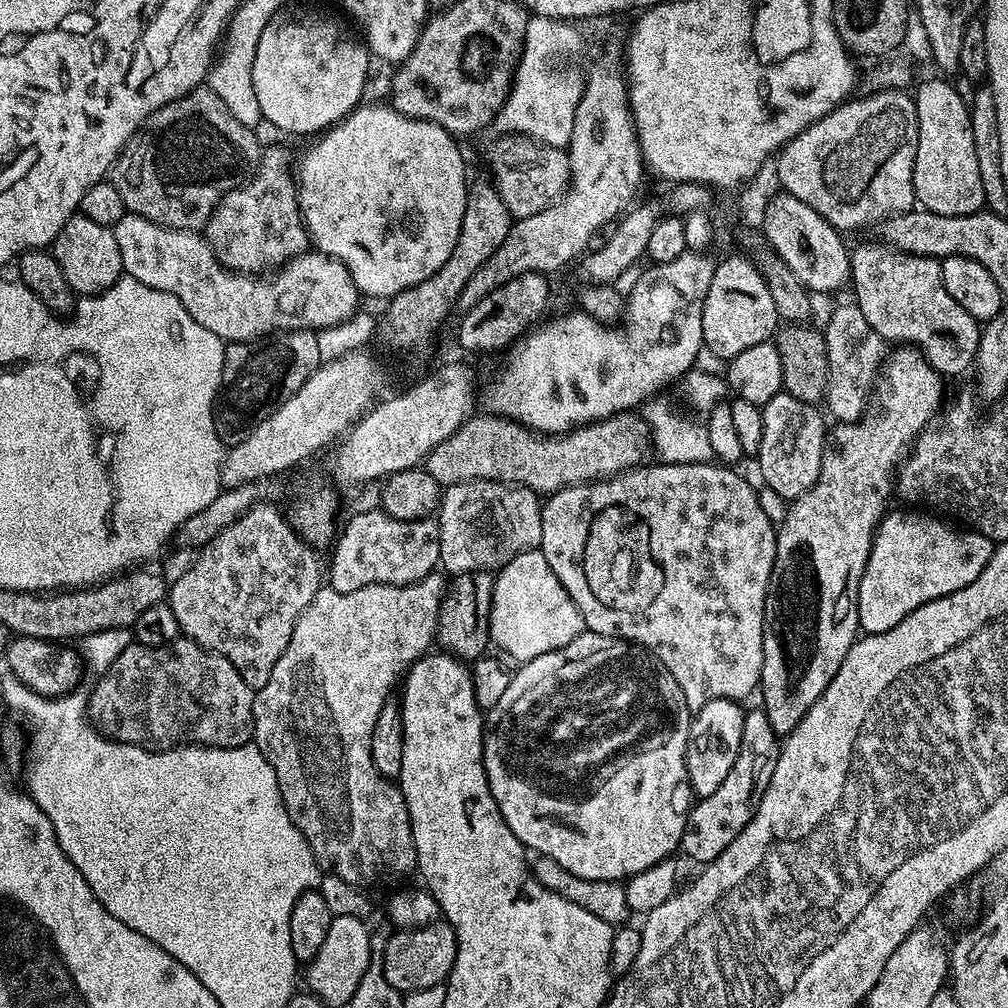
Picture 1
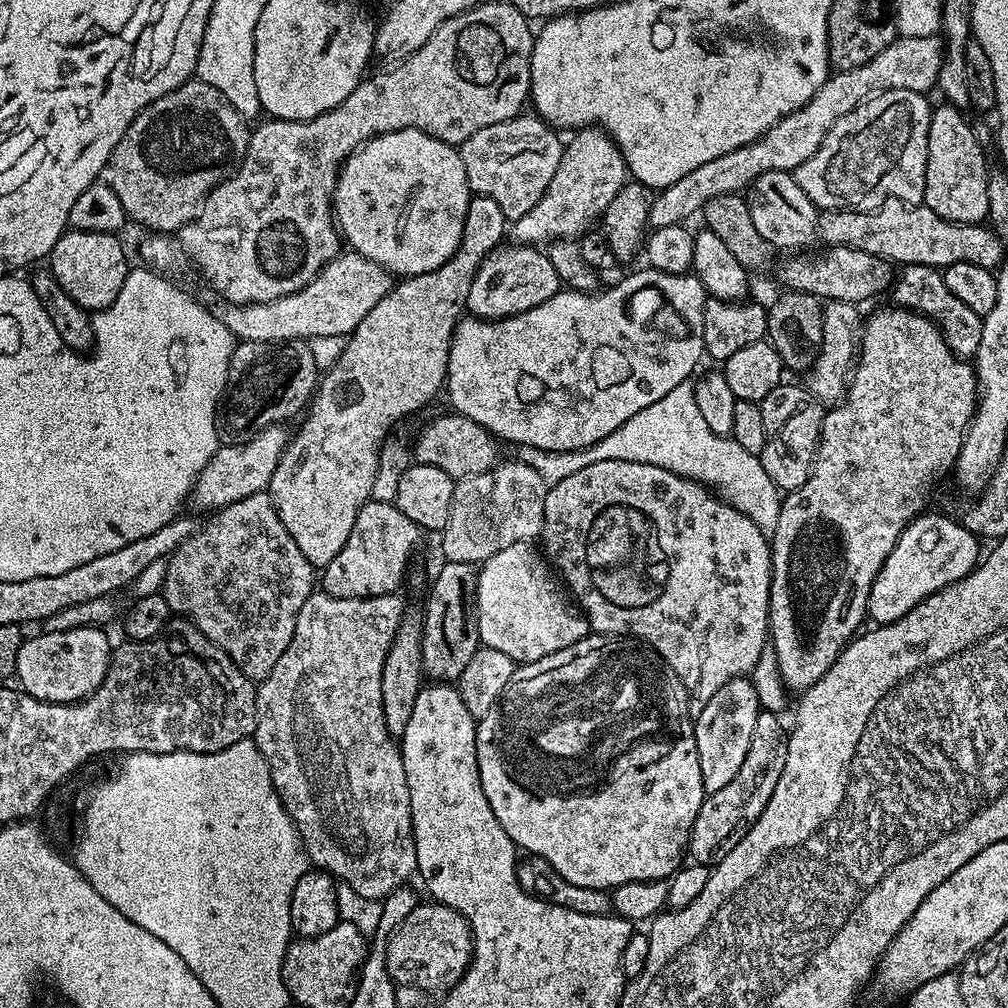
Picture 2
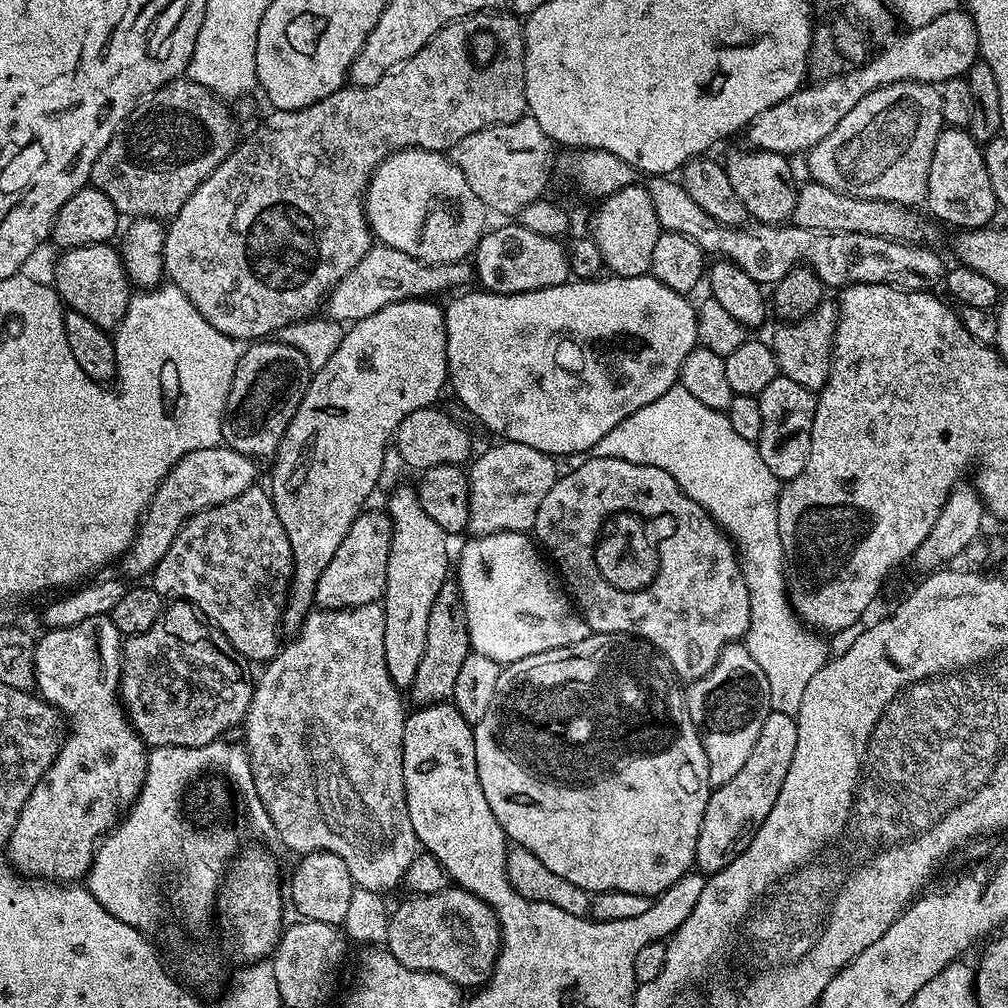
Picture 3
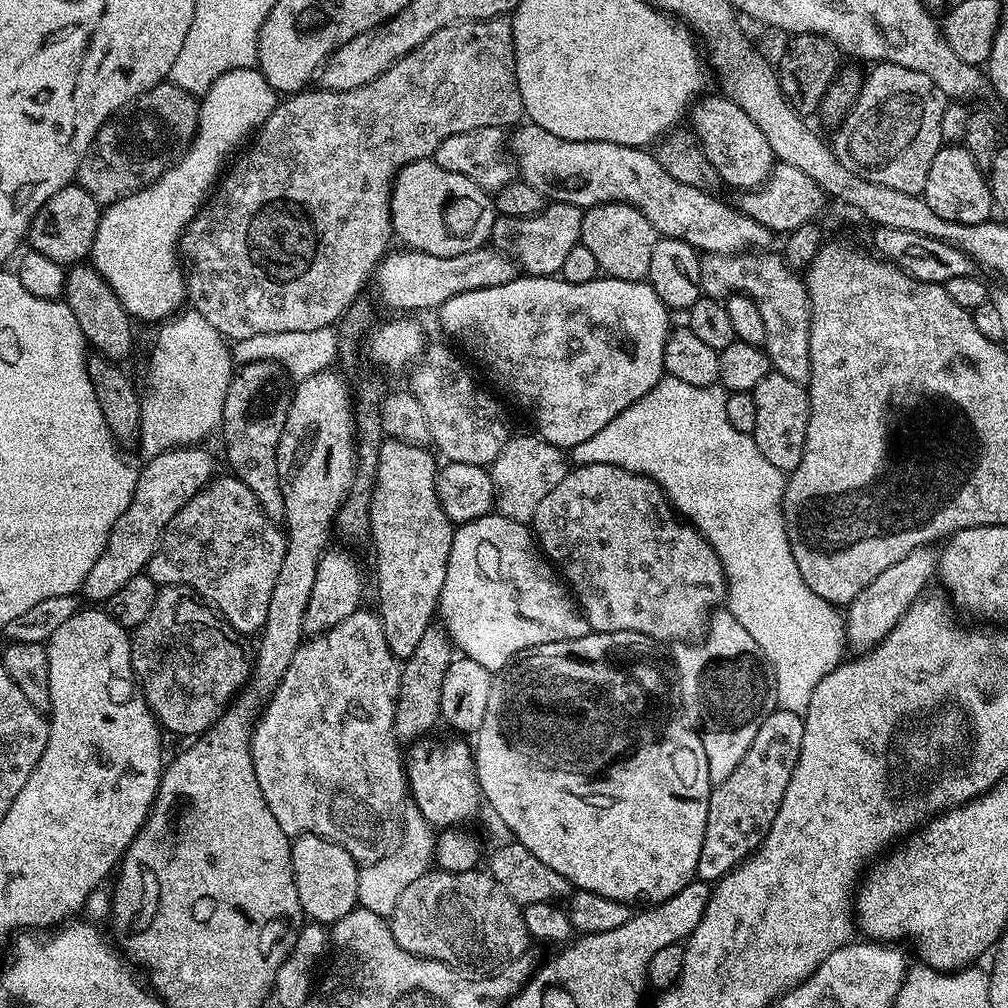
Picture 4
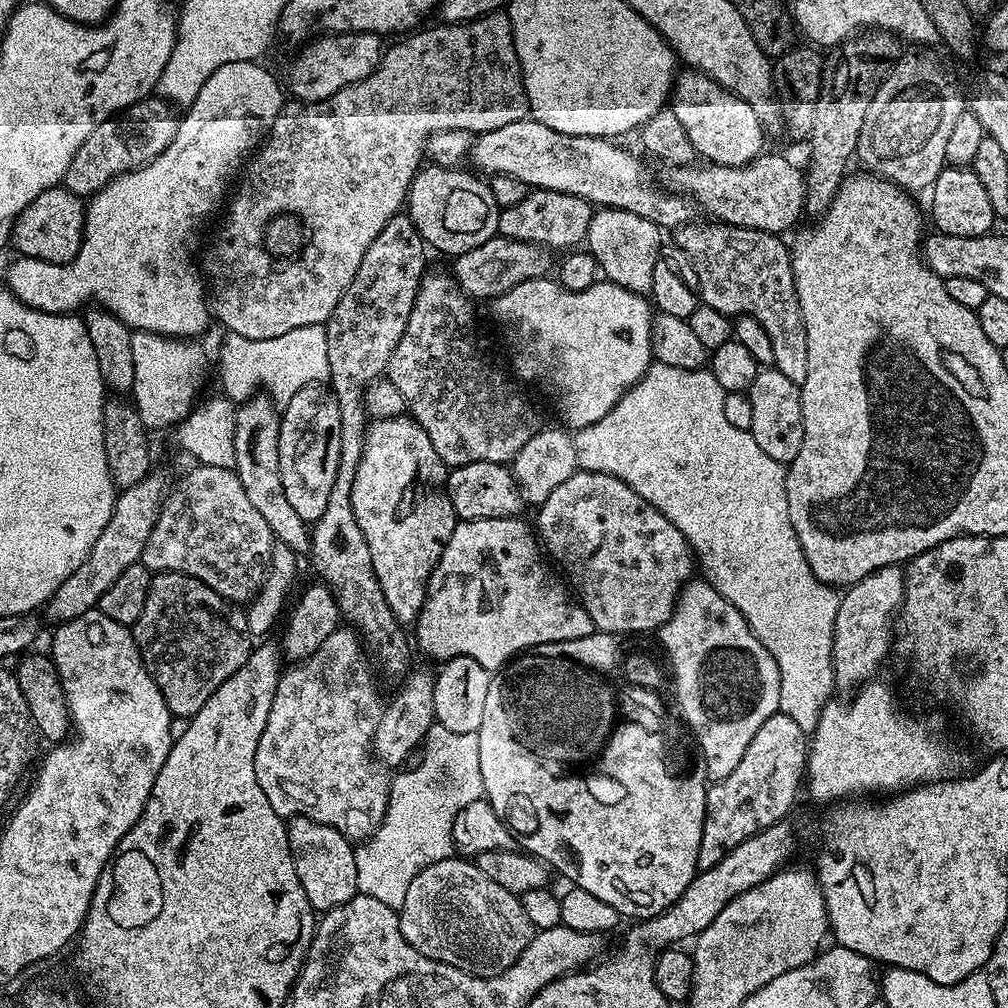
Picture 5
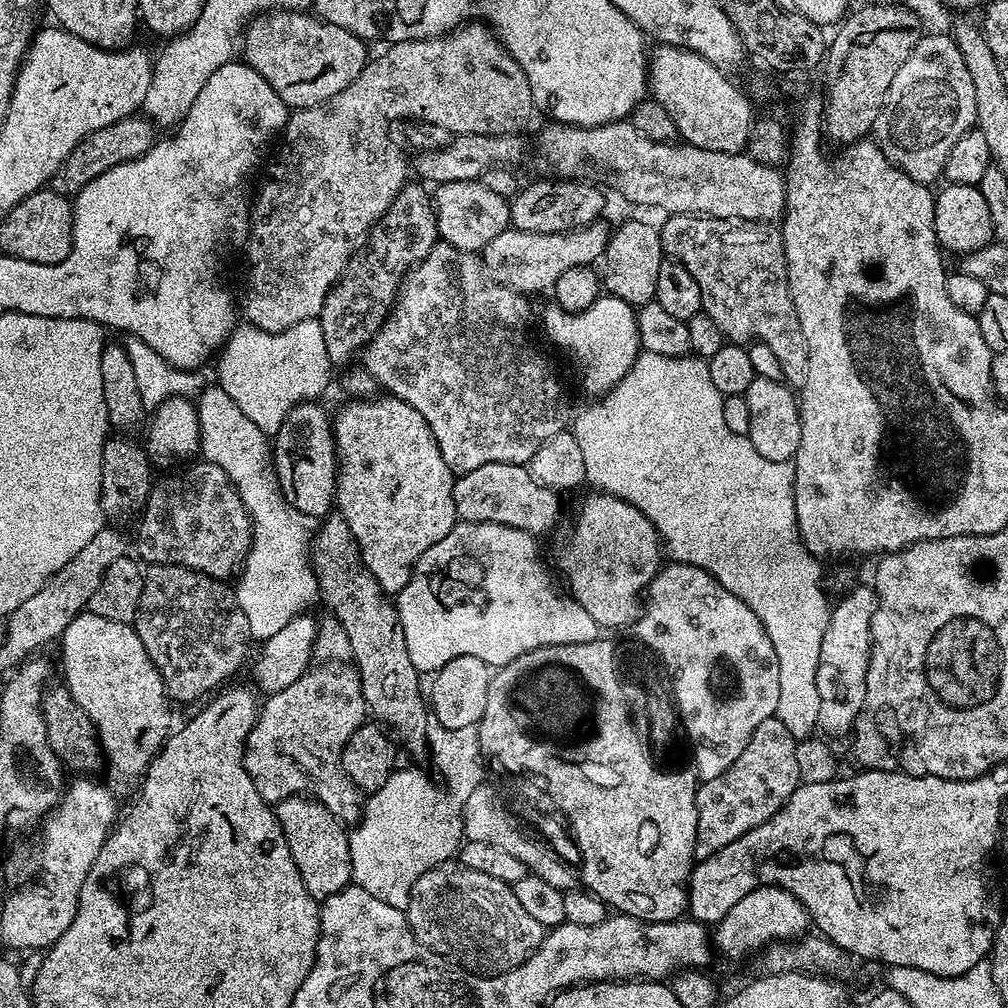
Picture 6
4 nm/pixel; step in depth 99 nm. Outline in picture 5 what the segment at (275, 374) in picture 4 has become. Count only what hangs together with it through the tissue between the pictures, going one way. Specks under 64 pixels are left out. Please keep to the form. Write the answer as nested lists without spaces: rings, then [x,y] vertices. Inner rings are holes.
[[[265,395],[245,400],[236,410],[236,477],[242,482],[242,490],[250,497],[250,503],[262,514],[273,537],[297,554],[309,553],[310,528],[298,518],[294,506],[286,502],[286,490],[282,490],[282,474],[278,466],[278,434],[280,412],[277,405]]]

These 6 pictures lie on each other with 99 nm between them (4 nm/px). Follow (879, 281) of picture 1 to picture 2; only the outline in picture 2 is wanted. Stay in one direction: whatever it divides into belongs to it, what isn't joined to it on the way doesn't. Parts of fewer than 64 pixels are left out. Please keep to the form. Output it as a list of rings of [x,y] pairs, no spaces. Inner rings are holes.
[[[909,264],[901,267],[891,285],[891,296],[893,305],[906,308],[909,312],[920,312],[929,320],[933,320],[940,327],[940,333],[944,336],[944,341],[948,344],[953,356],[975,357],[978,342],[982,342],[983,319],[978,314],[974,314],[974,310],[970,310],[970,306],[964,305],[959,298],[954,298],[954,294],[950,294],[941,269],[921,264]]]

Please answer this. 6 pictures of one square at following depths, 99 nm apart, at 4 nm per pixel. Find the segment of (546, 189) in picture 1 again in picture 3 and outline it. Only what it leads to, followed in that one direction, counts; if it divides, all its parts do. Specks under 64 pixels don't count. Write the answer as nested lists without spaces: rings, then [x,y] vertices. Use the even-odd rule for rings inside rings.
[[[525,114],[522,119],[509,124],[495,124],[474,134],[466,134],[465,138],[449,149],[448,157],[462,170],[470,190],[478,194],[489,213],[501,212],[504,218],[512,218],[519,214],[522,206],[545,195],[544,187],[552,176],[552,148],[554,149],[554,142],[542,130],[542,126],[538,126],[535,118]]]

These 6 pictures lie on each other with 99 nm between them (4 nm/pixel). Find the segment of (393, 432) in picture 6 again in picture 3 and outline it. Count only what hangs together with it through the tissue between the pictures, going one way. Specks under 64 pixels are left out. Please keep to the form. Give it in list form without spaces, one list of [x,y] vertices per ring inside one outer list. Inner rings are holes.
[[[399,486],[393,489],[387,498],[389,500],[388,505],[386,505],[386,511],[388,517],[392,520],[392,541],[390,542],[390,562],[386,566],[386,590],[382,597],[382,607],[386,618],[386,638],[382,638],[382,646],[386,646],[386,670],[390,674],[394,686],[401,690],[408,690],[411,689],[414,682],[414,674],[418,671],[418,662],[422,662],[422,650],[426,650],[426,626],[430,622],[430,606],[434,606],[434,598],[438,598],[442,586],[450,576],[450,564],[448,568],[448,540],[450,540],[450,536],[449,533],[442,530],[442,526],[438,526],[438,522],[434,522],[434,518],[430,518],[426,514],[426,510],[422,510],[415,487],[409,486],[409,488],[406,488],[406,486]]]

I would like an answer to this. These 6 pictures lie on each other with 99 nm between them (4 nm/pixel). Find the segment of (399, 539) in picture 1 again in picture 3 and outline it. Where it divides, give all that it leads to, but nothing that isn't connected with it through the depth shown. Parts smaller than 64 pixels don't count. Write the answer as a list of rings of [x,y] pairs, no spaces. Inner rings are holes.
[[[365,510],[358,518],[354,518],[354,526],[350,526],[350,534],[342,538],[334,558],[326,565],[326,570],[318,578],[316,587],[316,604],[325,608],[357,608],[363,604],[377,603],[386,590],[386,566],[390,562],[390,542],[392,541],[392,520],[387,511],[371,512]]]

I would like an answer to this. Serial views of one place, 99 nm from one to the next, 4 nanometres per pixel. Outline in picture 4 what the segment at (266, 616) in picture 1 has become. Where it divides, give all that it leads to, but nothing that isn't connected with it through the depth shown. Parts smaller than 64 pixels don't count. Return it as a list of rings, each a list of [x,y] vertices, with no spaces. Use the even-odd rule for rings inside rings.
[[[231,474],[217,475],[194,498],[190,498],[174,514],[164,530],[160,545],[150,558],[146,574],[158,586],[179,584],[191,588],[199,599],[207,602],[228,621],[234,630],[242,634],[259,633],[266,622],[266,610],[270,607],[270,594],[274,594],[274,582],[282,571],[288,542],[286,532],[277,521],[269,518],[266,510],[254,498],[246,482]]]

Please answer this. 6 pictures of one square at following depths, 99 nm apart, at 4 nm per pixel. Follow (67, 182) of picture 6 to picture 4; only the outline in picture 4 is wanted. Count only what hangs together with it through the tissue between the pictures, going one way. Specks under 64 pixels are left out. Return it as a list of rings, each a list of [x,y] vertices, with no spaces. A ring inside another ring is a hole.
[[[165,82],[146,90],[98,130],[78,166],[75,183],[104,206],[148,187],[184,155],[196,136],[199,117],[197,97],[178,85]]]

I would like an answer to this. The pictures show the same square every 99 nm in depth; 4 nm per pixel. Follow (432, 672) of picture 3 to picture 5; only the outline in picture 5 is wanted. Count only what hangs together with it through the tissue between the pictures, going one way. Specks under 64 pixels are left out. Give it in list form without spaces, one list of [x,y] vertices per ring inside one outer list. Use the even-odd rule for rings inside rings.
[[[412,670],[403,677],[402,681],[404,685],[401,686],[396,697],[389,704],[387,701],[386,707],[381,711],[380,721],[370,745],[371,755],[388,770],[399,769],[404,764],[403,760],[415,748],[419,749],[423,745],[424,735],[430,730],[436,718],[434,714],[435,675],[431,671],[428,673]]]

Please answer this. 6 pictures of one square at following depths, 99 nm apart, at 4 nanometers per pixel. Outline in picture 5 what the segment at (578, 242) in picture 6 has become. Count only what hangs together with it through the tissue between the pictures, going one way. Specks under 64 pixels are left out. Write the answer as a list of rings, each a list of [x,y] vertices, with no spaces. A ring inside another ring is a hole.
[[[497,234],[482,242],[482,246],[474,246],[474,250],[466,250],[461,256],[455,257],[451,261],[450,272],[463,295],[469,298],[495,298],[522,282],[541,279],[547,273],[544,271],[548,268],[548,256],[549,253],[538,244],[527,244]]]

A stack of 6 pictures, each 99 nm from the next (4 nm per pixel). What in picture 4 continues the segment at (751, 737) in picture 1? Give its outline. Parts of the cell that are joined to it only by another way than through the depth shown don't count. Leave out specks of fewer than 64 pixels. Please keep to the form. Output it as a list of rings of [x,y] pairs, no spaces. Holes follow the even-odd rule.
[[[777,707],[766,722],[758,726],[758,734],[754,734],[750,750],[742,754],[742,762],[734,766],[734,774],[713,787],[708,799],[706,834],[702,838],[702,854],[698,854],[696,879],[719,882],[760,847],[778,814],[778,806],[782,806],[794,766],[798,766],[803,733],[803,715]]]

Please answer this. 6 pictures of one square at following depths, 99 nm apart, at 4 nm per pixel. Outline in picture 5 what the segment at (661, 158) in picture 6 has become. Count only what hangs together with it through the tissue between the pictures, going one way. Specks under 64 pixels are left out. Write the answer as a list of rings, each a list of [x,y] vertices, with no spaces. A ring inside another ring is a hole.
[[[761,154],[749,164],[743,164],[735,168],[734,166],[722,166],[721,164],[713,164],[711,162],[701,163],[701,168],[697,166],[672,166],[667,169],[668,171],[668,184],[666,183],[667,191],[674,192],[678,196],[687,196],[689,200],[700,204],[706,211],[710,212],[717,221],[725,224],[732,224],[736,228],[753,228],[754,230],[762,230],[763,232],[775,232],[777,234],[784,234],[784,231],[795,222],[800,216],[800,211],[803,213],[806,208],[806,176],[803,171],[799,172],[790,161],[784,156],[768,156],[769,154]]]

